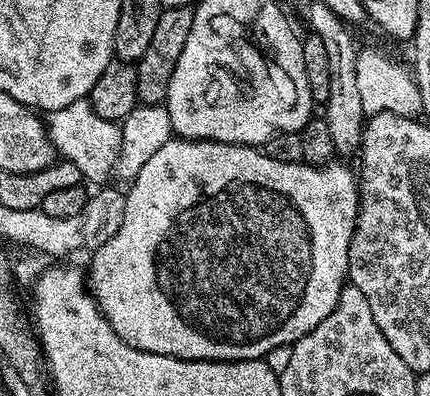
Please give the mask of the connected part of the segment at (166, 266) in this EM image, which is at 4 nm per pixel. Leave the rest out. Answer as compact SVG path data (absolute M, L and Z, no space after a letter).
M172 137L168 143L161 145L161 149L157 149L157 153L153 153L153 157L149 157L149 161L145 161L145 169L141 169L141 173L137 173L137 177L130 180L128 187L131 188L126 188L125 194L127 200L125 201L123 224L117 229L117 233L113 233L113 237L109 237L100 247L94 248L92 254L95 256L91 259L89 290L95 299L96 305L99 307L99 311L109 321L113 333L117 333L117 337L121 337L121 341L125 341L129 346L138 349L138 351L168 355L174 359L207 359L210 363L234 363L237 359L262 359L271 349L296 343L298 339L305 337L313 329L317 329L317 325L321 325L321 321L325 321L325 317L329 317L329 313L337 305L343 288L348 282L347 262L349 261L349 241L351 240L351 234L355 231L355 218L359 212L359 184L357 182L356 172L352 168L350 171L345 164L339 162L343 161L332 161L326 165L273 161L273 157L264 155L262 150L256 149L251 145L208 143L197 139L181 139L178 137Z

